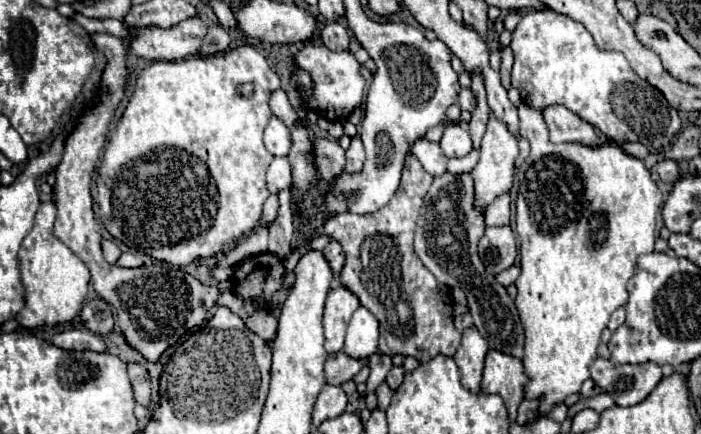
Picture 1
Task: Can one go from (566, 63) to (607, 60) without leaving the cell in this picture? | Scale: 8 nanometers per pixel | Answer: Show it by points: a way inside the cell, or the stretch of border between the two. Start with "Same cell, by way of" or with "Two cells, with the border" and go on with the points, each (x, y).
Same cell, by way of (587, 59)

